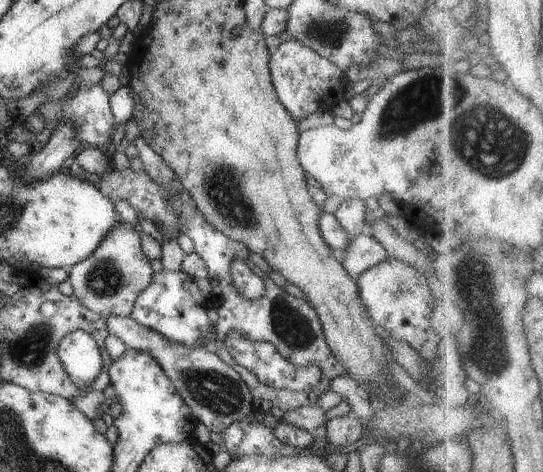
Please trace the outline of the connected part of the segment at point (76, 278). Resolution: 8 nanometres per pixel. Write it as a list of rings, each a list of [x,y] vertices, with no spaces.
[[[119,221],[85,260],[72,266],[68,277],[73,295],[85,308],[106,318],[130,316],[139,293],[151,284],[154,273],[143,252],[140,232],[139,227]]]

